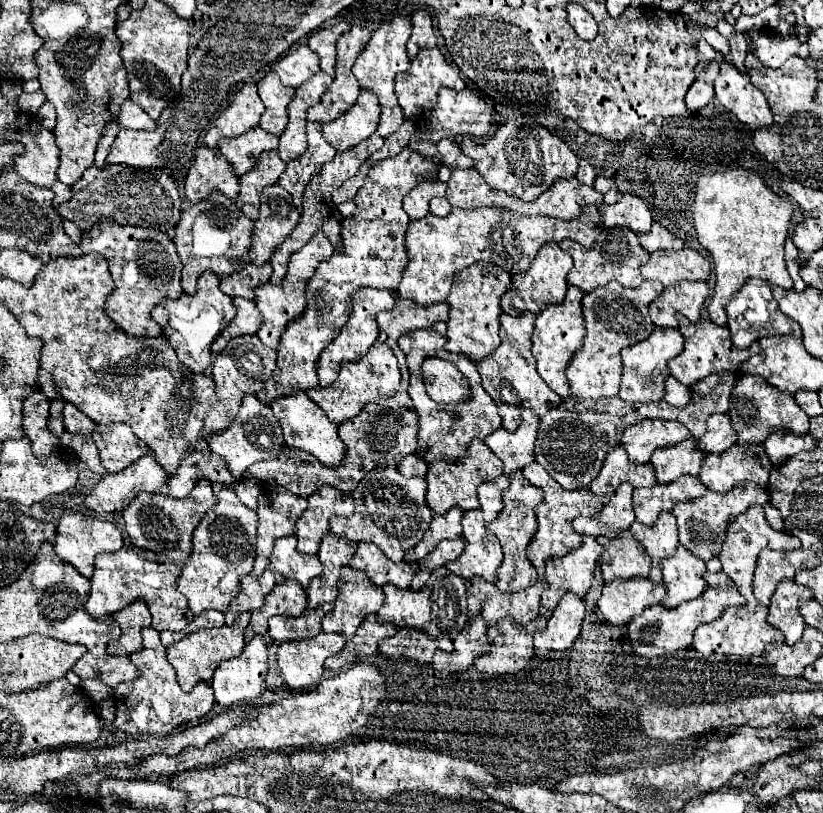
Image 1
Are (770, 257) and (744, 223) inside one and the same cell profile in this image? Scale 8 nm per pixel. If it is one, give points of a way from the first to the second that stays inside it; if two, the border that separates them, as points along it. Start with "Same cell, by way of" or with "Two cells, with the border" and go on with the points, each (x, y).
Same cell, by way of (774, 255)

